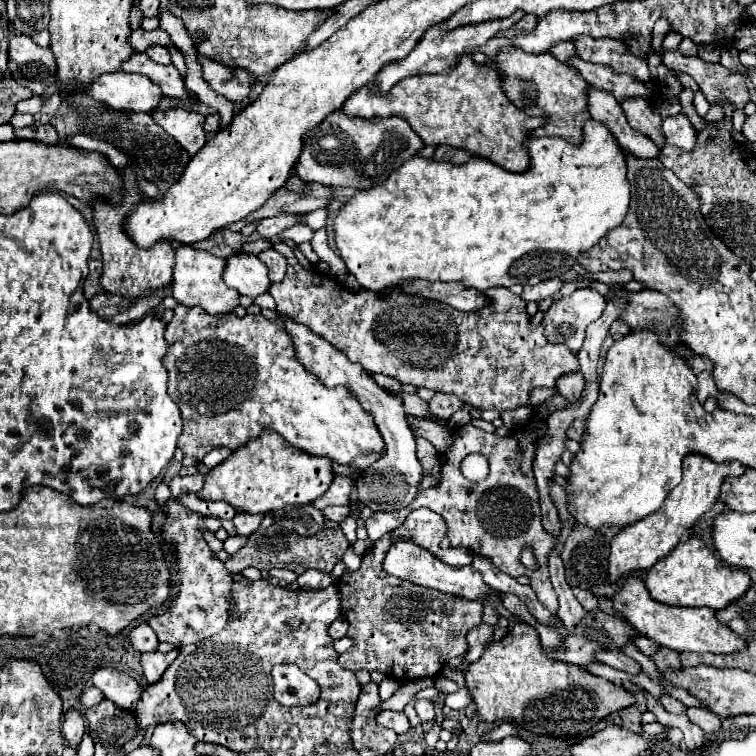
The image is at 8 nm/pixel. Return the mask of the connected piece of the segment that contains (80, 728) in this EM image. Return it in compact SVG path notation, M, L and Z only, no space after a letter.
M68 709L64 713L64 723L62 723L62 733L68 741L70 747L74 747L78 751L78 745L82 741L82 735L84 735L84 717L78 709Z

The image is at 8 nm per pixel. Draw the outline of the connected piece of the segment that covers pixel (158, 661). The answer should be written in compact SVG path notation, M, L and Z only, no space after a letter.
M172 649L170 653L154 651L154 653L144 653L140 657L140 665L142 665L142 671L144 671L148 685L156 683L162 677L162 673L170 667L170 663L176 659L176 655L178 655L178 651Z

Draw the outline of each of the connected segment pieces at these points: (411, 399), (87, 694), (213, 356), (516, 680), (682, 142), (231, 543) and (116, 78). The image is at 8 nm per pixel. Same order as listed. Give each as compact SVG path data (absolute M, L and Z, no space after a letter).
M394 393L398 397L404 399L404 409L408 415L416 415L420 419L428 419L428 421L436 421L438 417L428 409L428 403L422 401L418 395L410 395L410 393Z
M88 687L88 689L82 693L82 697L80 697L80 705L88 709L88 707L98 705L102 699L104 699L104 695L102 695L100 689L96 689L96 687Z
M178 305L174 309L174 317L172 321L168 323L166 327L166 339L168 339L168 351L164 355L164 367L168 371L168 395L172 397L172 401L178 405L180 409L180 417L182 417L182 423L184 423L184 429L182 429L182 435L178 439L178 447L184 451L186 457L196 457L196 459L202 459L208 451L216 449L216 447L226 447L230 451L236 451L240 447L244 447L250 439L256 439L264 429L272 429L276 433L280 433L290 445L302 449L302 451L308 451L310 455L322 455L322 457L330 457L330 459L336 459L338 463L342 465L348 465L350 461L354 461L356 457L362 457L362 455L368 455L372 451L376 453L382 453L384 451L384 441L378 433L378 427L372 419L372 413L364 411L360 401L346 389L346 387L326 387L324 383L320 383L320 379L310 373L298 359L296 359L296 351L294 351L294 343L288 339L288 333L284 329L280 329L274 321L262 317L262 315L244 315L244 317L236 317L236 315L222 315L222 317L216 317L216 315L208 315L204 309L200 307L184 307L184 305Z
M516 623L504 639L484 649L482 657L476 663L472 663L466 671L466 687L472 695L472 701L478 707L478 715L482 721L488 721L488 723L514 721L526 731L532 731L536 735L556 737L556 739L580 739L604 717L608 717L614 711L626 709L634 705L636 701L634 695L626 691L624 687L618 687L602 677L596 677L582 667L560 663L544 655L536 629L526 623Z
M684 115L664 119L664 143L690 151L696 143L696 131Z
M247 536L229 537L226 541L224 541L224 550L228 554L233 555L246 544L247 540Z
M104 73L94 83L90 83L84 93L98 103L112 109L124 111L144 111L150 113L158 107L162 91L156 83L140 73Z

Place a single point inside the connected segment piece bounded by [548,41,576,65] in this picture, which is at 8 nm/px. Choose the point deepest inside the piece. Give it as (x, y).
(563, 51)

